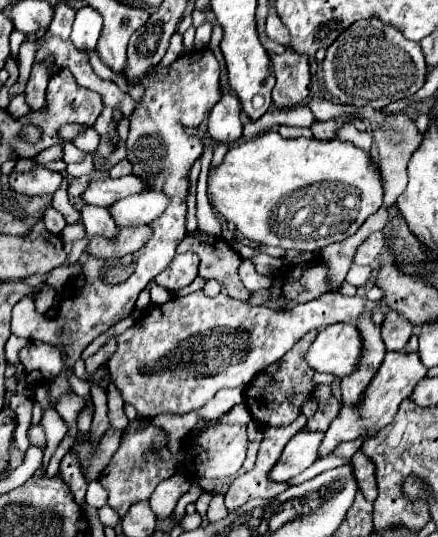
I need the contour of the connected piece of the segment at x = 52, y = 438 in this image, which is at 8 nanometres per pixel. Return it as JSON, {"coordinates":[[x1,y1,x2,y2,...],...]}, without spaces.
{"coordinates":[[48,407,44,410,40,424,42,424,47,441,47,448,43,452,42,460,42,464,46,468,61,440,66,435,68,426,64,425,66,423,59,417,59,414,53,407]]}

